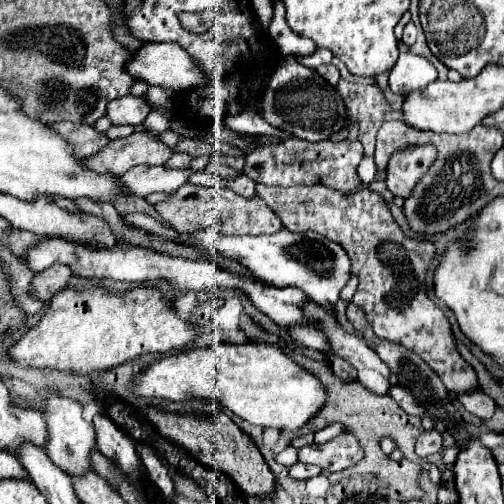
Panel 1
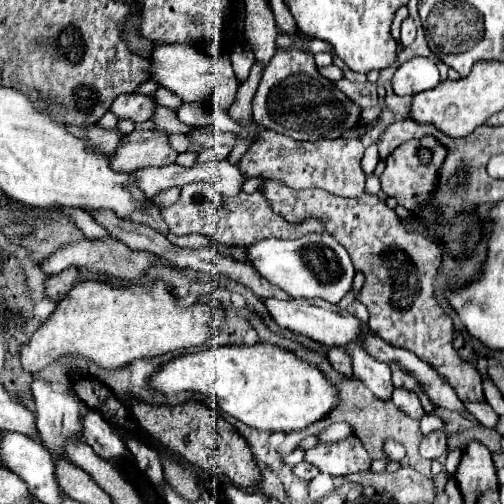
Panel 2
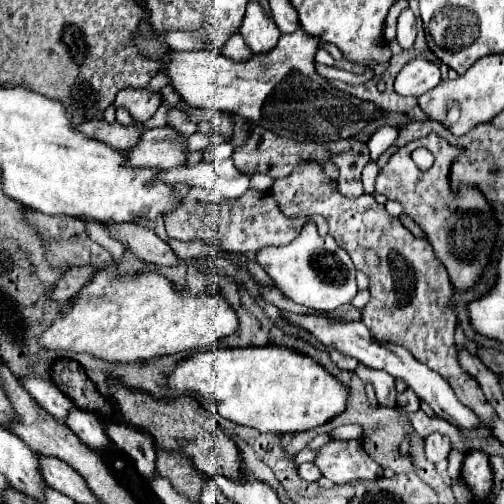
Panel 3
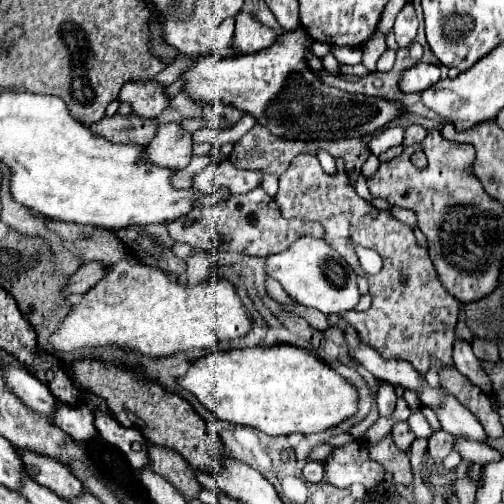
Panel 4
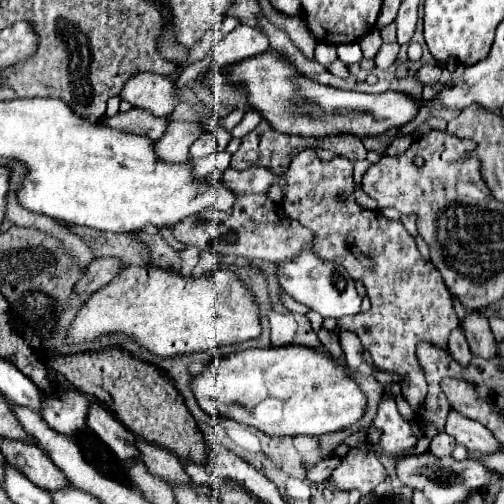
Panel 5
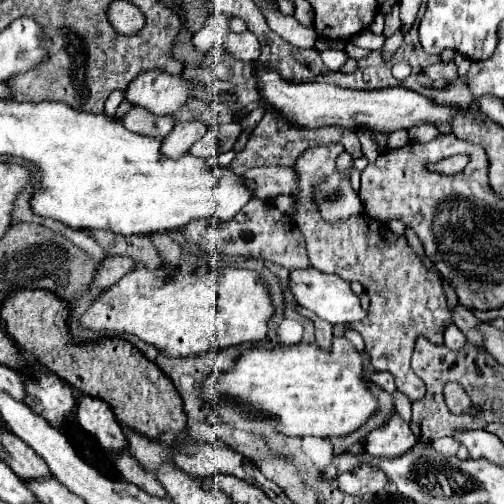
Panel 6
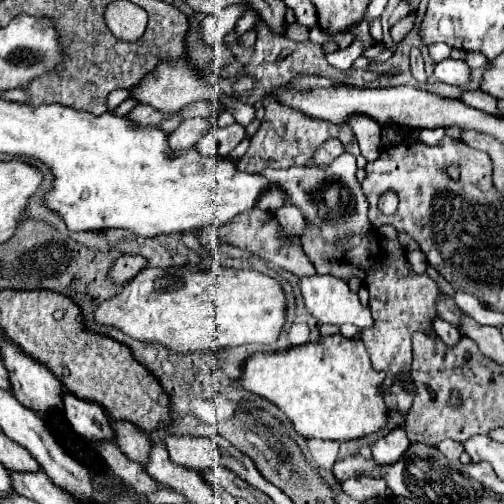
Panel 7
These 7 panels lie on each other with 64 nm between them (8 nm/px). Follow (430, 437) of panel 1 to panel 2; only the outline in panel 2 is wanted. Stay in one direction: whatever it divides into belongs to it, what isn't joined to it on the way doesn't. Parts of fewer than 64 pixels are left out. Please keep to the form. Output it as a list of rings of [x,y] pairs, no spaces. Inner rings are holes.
[[[430,432],[428,436],[422,438],[420,442],[420,454],[422,458],[428,458],[428,460],[436,460],[436,458],[442,458],[446,454],[446,442],[448,442],[448,436],[446,432]]]

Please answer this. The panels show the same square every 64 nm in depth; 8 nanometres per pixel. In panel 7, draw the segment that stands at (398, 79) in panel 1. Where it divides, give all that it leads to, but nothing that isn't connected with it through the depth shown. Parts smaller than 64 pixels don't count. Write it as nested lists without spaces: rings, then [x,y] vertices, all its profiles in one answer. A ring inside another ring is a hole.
[[[442,60],[435,65],[434,78],[452,86],[460,86],[460,88],[468,88],[470,86],[470,68],[466,62],[462,60]]]

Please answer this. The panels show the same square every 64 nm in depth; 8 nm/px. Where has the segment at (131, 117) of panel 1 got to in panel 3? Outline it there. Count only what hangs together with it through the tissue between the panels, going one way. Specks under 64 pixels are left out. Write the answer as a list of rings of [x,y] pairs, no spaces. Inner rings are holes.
[[[124,88],[124,92],[118,92],[114,106],[124,106],[136,122],[146,122],[162,106],[162,96],[148,88]]]

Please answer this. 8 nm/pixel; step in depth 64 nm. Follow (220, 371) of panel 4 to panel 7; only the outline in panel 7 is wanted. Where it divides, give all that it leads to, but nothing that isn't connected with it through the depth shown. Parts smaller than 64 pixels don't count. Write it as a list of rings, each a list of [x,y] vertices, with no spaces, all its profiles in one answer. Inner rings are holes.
[[[334,334],[282,352],[256,352],[246,360],[238,382],[282,408],[304,438],[344,442],[374,434],[388,422],[384,380],[386,374],[372,368],[362,340]]]

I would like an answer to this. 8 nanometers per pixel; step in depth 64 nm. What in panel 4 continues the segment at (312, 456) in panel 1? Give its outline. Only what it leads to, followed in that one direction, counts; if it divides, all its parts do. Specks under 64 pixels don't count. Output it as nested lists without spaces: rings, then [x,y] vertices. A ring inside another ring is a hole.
[[[362,440],[340,446],[326,464],[326,482],[336,488],[350,488],[352,484],[372,488],[384,480],[384,474],[384,466],[370,458],[368,446]]]

